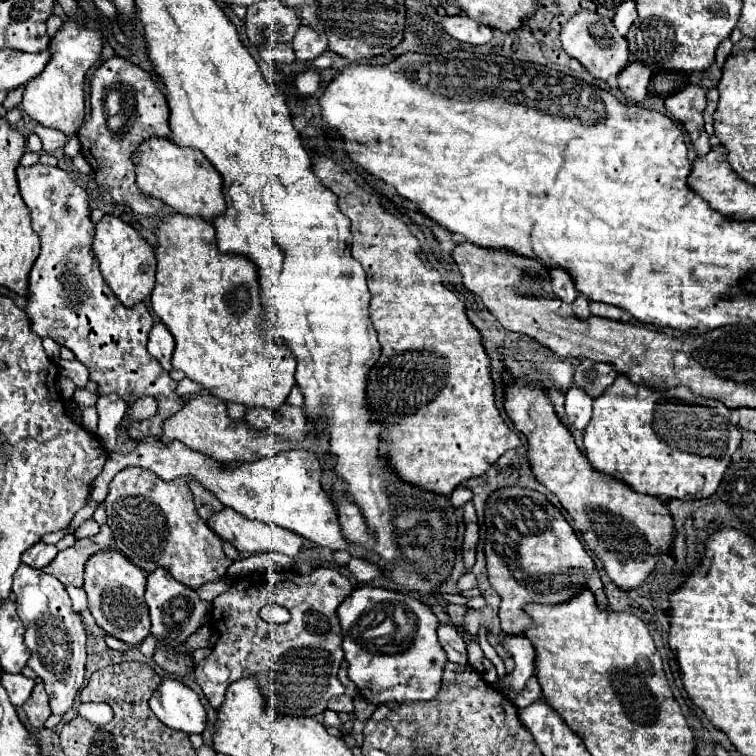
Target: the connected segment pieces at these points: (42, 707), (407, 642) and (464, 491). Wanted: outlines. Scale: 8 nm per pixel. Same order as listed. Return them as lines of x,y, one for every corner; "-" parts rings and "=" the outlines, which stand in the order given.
38,683
38,685
34,687
30,699
22,705
22,709
26,711
28,721
30,721
30,725
32,725
34,729
42,729
44,723
46,723
46,719
52,715
48,701
50,701
50,699
48,699
48,695
46,695
46,691
44,691
44,685
=
360,585
352,591
352,595
348,595
348,599
344,599
344,603
340,603
338,619
342,627
342,649
348,661
348,677
354,681
364,699
374,705
382,705
390,701
430,701
436,697
436,693
440,691
444,663
448,659
436,637
440,621
426,603
402,591
=
464,485
456,487
456,489
450,493
450,501
452,501
454,507
462,507
462,505
468,503
470,499
472,499
472,491
470,491
468,487
464,487

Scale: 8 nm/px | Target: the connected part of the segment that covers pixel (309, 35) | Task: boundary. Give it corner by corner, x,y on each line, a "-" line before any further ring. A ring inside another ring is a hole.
300,25
300,31
296,31
292,39
292,49
298,61
312,61
328,49
328,39
324,33
318,33
308,25

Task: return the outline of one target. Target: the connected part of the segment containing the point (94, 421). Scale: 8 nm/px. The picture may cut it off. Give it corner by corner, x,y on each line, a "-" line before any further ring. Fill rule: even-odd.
90,407
90,409
82,409
82,425
90,431
90,433
96,433
96,427
98,427
98,411
96,407

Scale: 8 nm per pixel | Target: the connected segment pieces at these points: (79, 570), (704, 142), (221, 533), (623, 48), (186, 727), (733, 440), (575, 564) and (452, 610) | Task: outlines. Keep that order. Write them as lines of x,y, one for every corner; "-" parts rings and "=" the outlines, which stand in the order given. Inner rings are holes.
108,525
100,527
100,533
88,539
76,539
76,543
64,551
60,551
56,555
56,559
46,565
42,571
54,575
56,579
60,579
60,583
64,587
82,587
84,583
84,563
88,561
90,555
94,555
96,551
102,549
116,549
114,541
112,541
112,531
=
688,85
666,99
666,111
684,125
698,157
710,151
710,143
708,143
708,135
704,131
704,119
702,119
702,111
706,107
704,95
706,91
702,87
=
224,507
220,513
214,513
208,525
218,537
230,541
242,553
280,551
290,557
296,557
306,543
306,539
296,535
294,531
270,523
250,521
228,507
=
580,11
576,13
560,31
560,41
564,51
580,61
596,79
602,81
612,81
620,75
620,71
630,63
628,57
628,43
626,39
616,31
614,23
606,17
600,17
590,11
=
164,677
150,699
150,709
156,717
184,733
202,733
206,725
206,711
198,693
174,677
=
624,375
594,399
594,415
584,431
584,451
598,473
666,501
710,497
738,445
740,429
730,423
730,409
724,403
696,397
686,387
660,393
634,385
=
502,487
494,491
486,501
484,525
488,579
502,597
498,615
504,633
520,635
532,625
532,619
524,609
528,603
560,605
584,589
594,593
602,611
608,609
604,585
592,557
586,553
558,507
554,507
542,493
522,487
=
448,605
446,611
448,611
448,615
452,617
452,621
454,621
458,627
462,627
462,619
464,619
468,607
466,607
466,605

